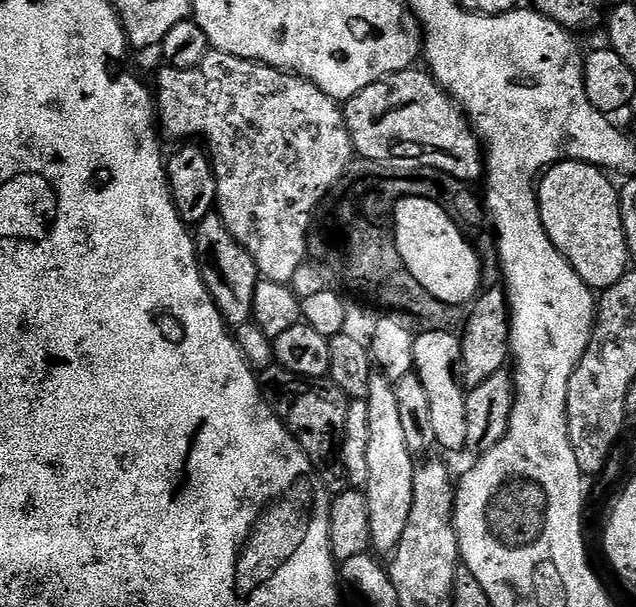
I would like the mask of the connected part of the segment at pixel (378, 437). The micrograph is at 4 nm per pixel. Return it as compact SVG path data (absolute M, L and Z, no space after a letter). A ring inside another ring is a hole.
M375 374L371 378L371 390L367 390L367 480L363 485L369 525L370 545L377 554L392 554L397 548L403 530L407 530L407 518L411 514L413 501L413 469L415 456L408 450L406 435L403 434L399 405L396 402L394 381Z

